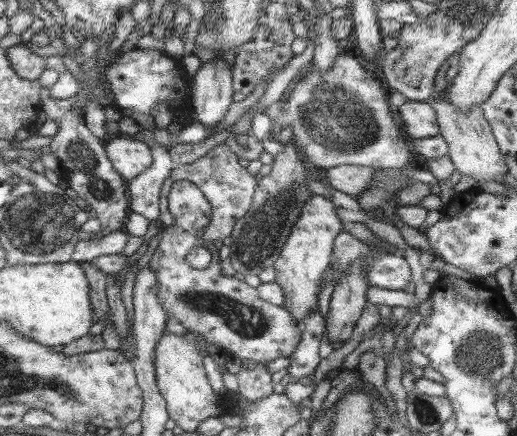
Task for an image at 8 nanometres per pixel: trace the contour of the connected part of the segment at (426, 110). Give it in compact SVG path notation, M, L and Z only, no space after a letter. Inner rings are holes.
M406 100L398 106L398 117L404 125L404 133L412 139L434 137L439 134L435 108L428 101Z

